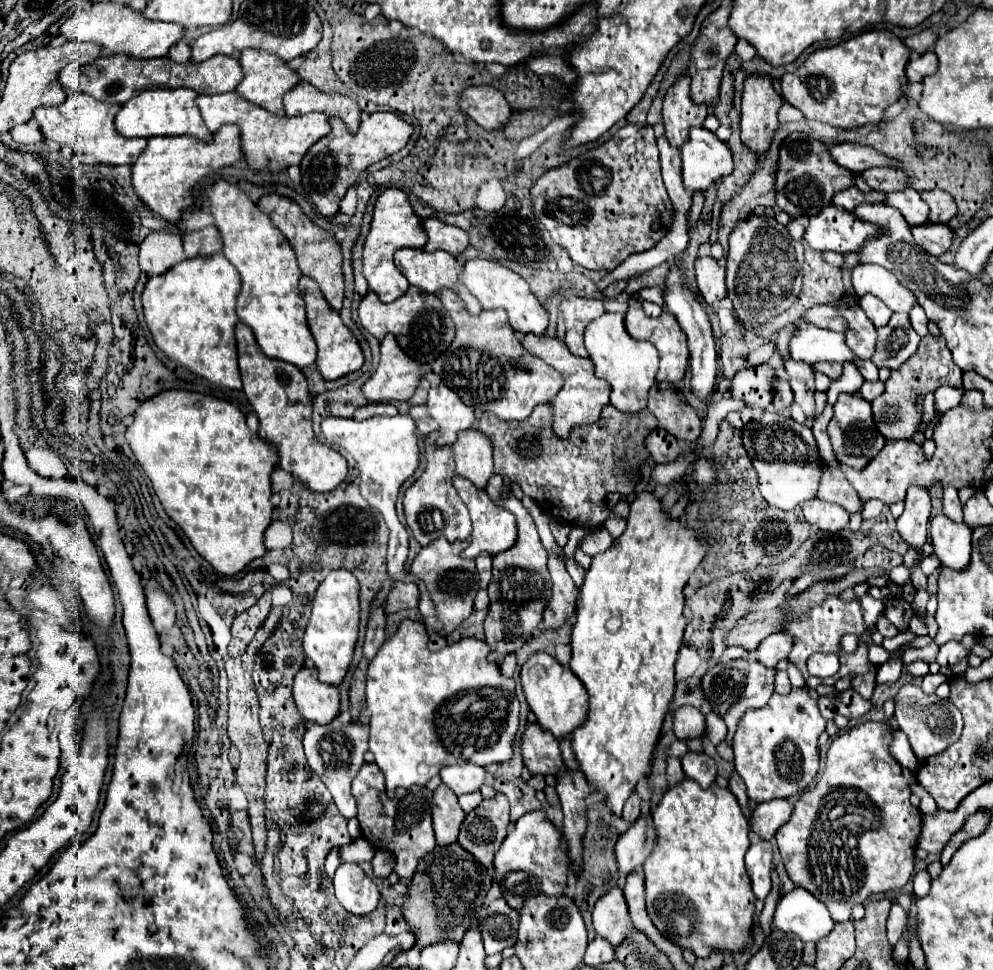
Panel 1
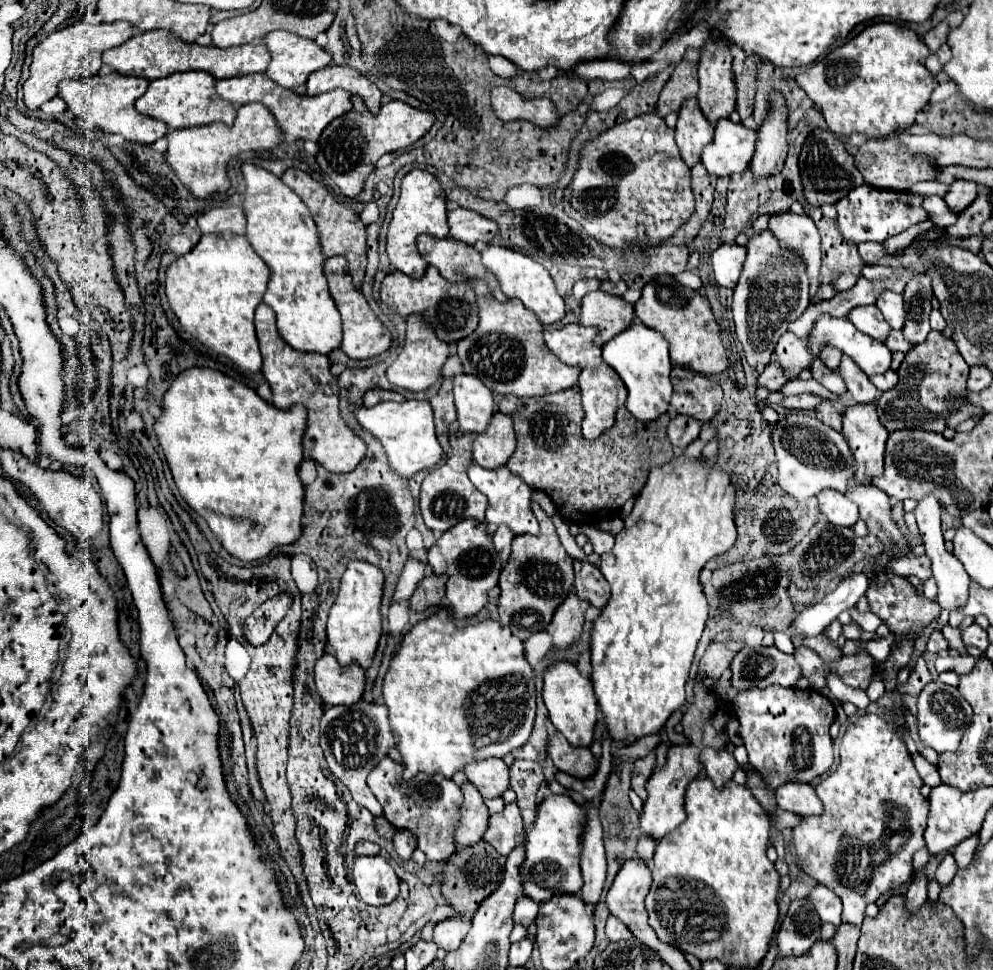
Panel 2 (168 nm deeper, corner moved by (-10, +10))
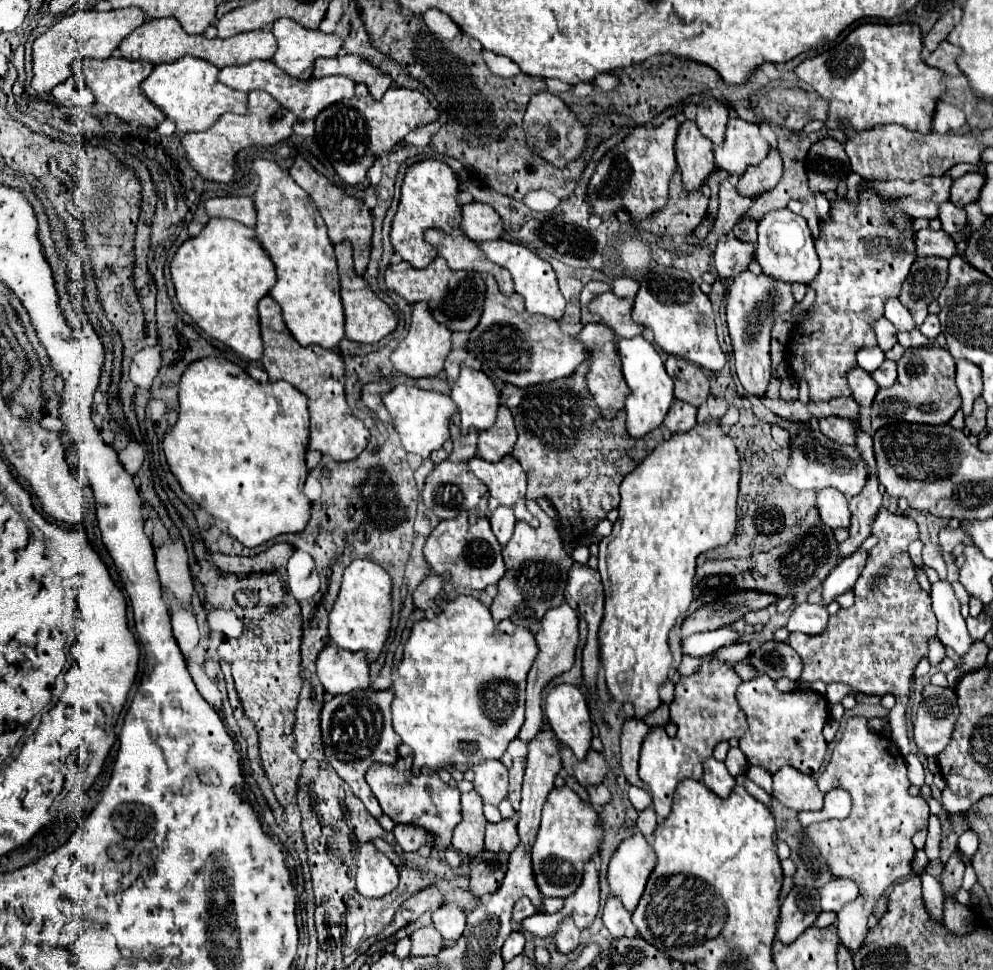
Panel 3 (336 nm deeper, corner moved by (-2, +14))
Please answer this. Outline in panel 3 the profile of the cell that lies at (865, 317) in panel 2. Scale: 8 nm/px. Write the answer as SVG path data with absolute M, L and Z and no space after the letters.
M880 318L876 324L874 324L874 332L876 332L876 338L878 338L878 346L888 352L898 340L896 340L896 330L892 326L890 320L886 318Z

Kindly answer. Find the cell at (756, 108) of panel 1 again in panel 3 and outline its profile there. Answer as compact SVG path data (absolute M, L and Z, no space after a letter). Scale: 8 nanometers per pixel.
M770 150L768 156L758 164L746 170L746 174L740 176L736 190L744 196L758 196L762 192L772 190L778 180L782 178L782 158L778 150Z

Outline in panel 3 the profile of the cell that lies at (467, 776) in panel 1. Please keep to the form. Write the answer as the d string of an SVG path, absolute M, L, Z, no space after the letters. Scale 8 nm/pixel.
M486 760L478 766L472 768L474 770L474 790L482 796L482 800L486 804L498 806L506 794L508 794L508 770L502 762L498 760Z

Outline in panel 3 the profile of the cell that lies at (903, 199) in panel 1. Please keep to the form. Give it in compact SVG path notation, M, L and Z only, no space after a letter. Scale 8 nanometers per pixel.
M944 202L940 206L940 220L942 220L942 230L948 234L968 234L970 226L968 226L968 218L966 218L966 210L954 206L952 202Z

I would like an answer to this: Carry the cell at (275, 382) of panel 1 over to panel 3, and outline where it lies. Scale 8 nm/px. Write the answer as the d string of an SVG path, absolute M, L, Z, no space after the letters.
M264 296L258 304L260 310L260 328L264 340L264 356L262 366L268 372L270 380L286 380L300 392L308 396L310 408L310 448L322 450L322 454L332 456L334 460L354 460L358 454L368 446L370 430L364 422L354 414L354 410L346 402L344 382L346 382L346 368L344 360L336 350L328 350L322 346L308 346L302 348L294 336L290 336L282 310L272 296Z

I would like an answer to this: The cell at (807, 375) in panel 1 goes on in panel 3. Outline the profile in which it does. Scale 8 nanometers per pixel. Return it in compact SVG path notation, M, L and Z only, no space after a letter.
M822 418L820 420L820 430L826 434L830 440L838 444L852 444L854 446L854 434L856 434L856 424L852 420L844 418Z

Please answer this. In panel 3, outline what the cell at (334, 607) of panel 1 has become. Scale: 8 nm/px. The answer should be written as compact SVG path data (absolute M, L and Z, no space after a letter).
M368 558L354 560L344 570L342 588L330 612L330 642L350 652L366 650L368 662L374 662L380 656L384 642L388 640L390 620L392 620L392 580L388 572Z

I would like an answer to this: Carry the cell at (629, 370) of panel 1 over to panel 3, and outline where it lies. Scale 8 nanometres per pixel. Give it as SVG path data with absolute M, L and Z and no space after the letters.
M634 336L628 340L618 340L618 352L622 360L622 372L630 386L630 396L626 398L626 430L632 438L644 438L648 432L658 428L674 402L672 388L674 382L664 370L664 362L656 348L644 338Z

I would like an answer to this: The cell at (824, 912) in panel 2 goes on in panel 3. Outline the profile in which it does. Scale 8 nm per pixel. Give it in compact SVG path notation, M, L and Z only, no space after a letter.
M844 878L832 880L820 888L820 904L826 912L838 912L846 902L852 902L854 898L858 898L858 884Z

